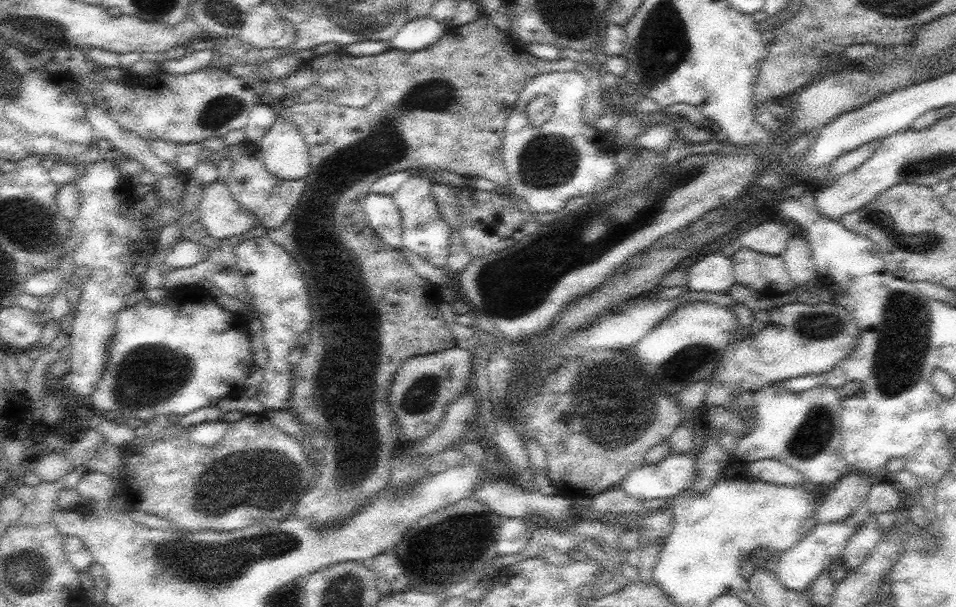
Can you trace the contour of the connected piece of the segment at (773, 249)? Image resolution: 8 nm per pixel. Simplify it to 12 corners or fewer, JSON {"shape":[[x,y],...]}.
{"shape":[[764,222],[739,237],[743,248],[784,255],[796,228]]}

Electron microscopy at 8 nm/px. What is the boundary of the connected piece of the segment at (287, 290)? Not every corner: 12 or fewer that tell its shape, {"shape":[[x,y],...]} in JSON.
{"shape":[[267,237],[244,240],[236,265],[269,353],[255,398],[289,409],[288,356],[310,330],[298,262]]}

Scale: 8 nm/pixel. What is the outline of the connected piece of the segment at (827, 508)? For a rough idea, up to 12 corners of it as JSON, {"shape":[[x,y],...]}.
{"shape":[[852,472],[817,502],[816,522],[841,522],[874,486]]}

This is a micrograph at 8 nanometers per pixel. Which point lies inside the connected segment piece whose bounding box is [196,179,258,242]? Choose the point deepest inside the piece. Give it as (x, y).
(220, 214)

